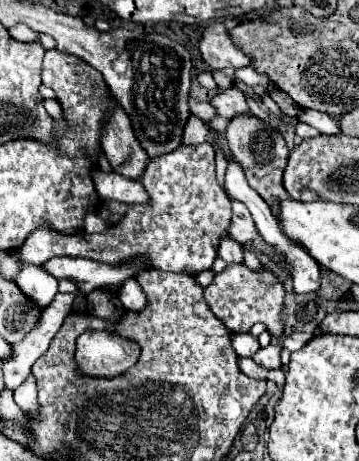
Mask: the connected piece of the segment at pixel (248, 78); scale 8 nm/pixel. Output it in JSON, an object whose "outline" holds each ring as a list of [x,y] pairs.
{"outline":[[[250,66],[236,70],[236,72],[234,72],[234,78],[236,78],[236,80],[242,80],[246,86],[262,86],[264,90],[270,88],[270,84],[272,84],[272,80],[270,80],[266,74],[260,74],[258,70],[254,70],[254,68],[250,68]]]}

